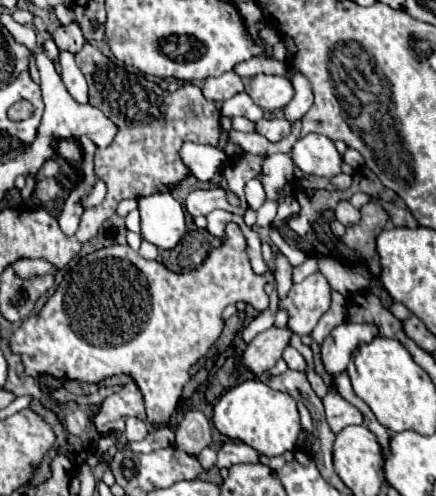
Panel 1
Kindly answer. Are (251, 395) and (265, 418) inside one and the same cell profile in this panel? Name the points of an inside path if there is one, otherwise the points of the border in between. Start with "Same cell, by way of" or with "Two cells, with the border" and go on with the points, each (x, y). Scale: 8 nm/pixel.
Same cell, by way of (256, 406)

